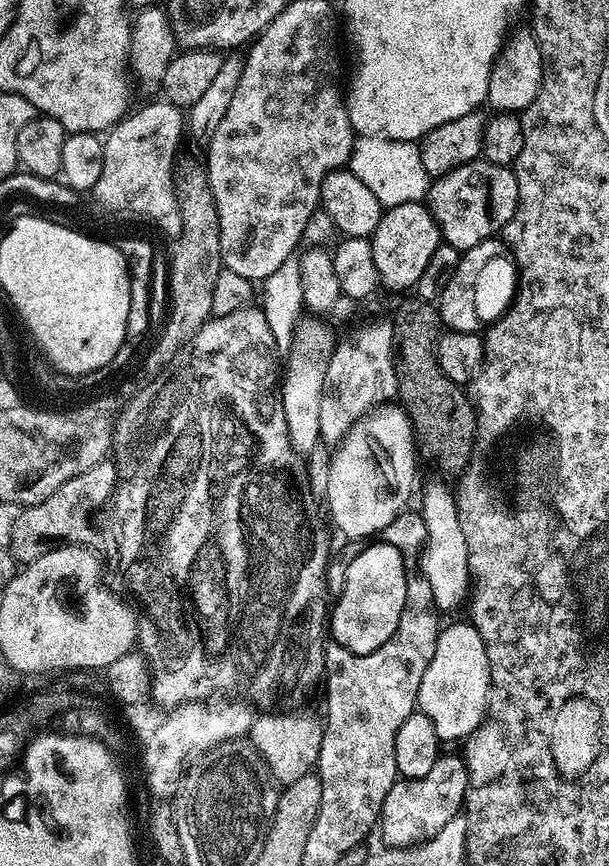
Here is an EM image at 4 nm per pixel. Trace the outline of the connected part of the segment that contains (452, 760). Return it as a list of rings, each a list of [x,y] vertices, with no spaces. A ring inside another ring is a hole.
[[[441,754],[430,769],[430,774],[426,774],[426,778],[418,778],[417,780],[397,779],[396,784],[390,790],[390,794],[386,794],[386,802],[380,811],[378,832],[384,835],[383,843],[393,848],[411,848],[423,845],[441,835],[445,831],[443,828],[459,812],[461,815],[462,809],[465,807],[468,794],[468,770],[469,767],[463,755],[448,756],[448,754]]]

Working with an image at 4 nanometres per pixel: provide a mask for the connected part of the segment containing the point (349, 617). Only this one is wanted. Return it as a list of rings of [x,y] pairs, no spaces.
[[[383,540],[365,545],[360,554],[356,555],[346,568],[342,590],[338,600],[334,602],[331,616],[329,617],[329,629],[335,640],[349,655],[368,656],[374,650],[380,649],[394,634],[397,629],[398,619],[401,618],[405,608],[407,568],[401,551],[396,546]]]

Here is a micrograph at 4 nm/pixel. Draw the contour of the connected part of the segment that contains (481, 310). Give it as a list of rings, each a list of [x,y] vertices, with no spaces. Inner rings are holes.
[[[503,239],[478,242],[460,257],[450,286],[440,295],[438,311],[441,325],[453,332],[480,332],[499,320],[514,303],[518,291],[518,269]]]

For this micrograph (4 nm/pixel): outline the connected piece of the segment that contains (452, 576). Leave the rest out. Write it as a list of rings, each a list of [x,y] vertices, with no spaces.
[[[432,488],[424,496],[422,515],[426,526],[426,538],[418,567],[424,573],[426,582],[430,582],[433,605],[441,613],[452,612],[463,602],[464,595],[467,592],[469,595],[470,592],[468,551],[460,525],[460,510],[457,501],[448,497],[446,489]]]

